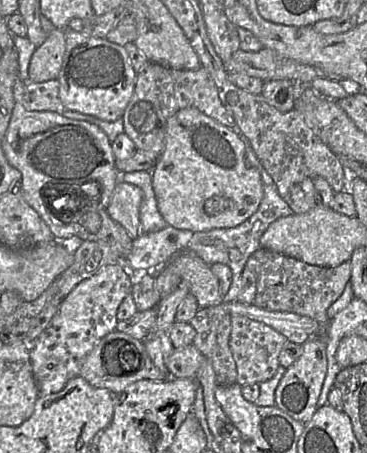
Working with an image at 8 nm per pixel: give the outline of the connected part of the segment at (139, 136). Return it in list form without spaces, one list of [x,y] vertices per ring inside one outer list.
[[[149,63],[137,74],[133,95],[123,113],[124,134],[135,144],[138,151],[152,153],[159,158],[164,148],[167,120],[184,108],[196,108],[218,123],[237,130],[233,114],[220,100],[218,89],[210,74],[203,68],[197,70],[175,70],[155,63]]]

